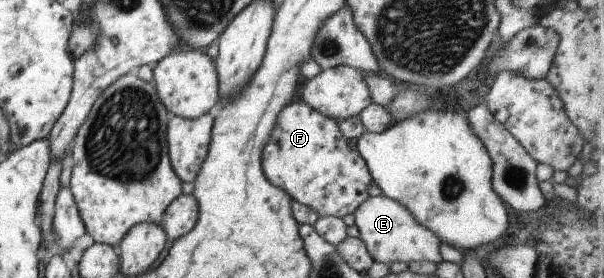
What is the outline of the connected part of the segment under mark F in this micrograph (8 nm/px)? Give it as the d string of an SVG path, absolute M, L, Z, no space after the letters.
M302 101L292 102L292 104L286 104L278 114L276 114L276 126L270 130L270 136L268 137L268 142L266 146L262 149L262 154L260 157L260 166L262 168L262 172L264 173L264 178L268 180L268 182L272 183L272 186L278 186L286 192L286 194L291 198L292 201L299 202L300 204L304 204L304 206L308 206L310 210L314 210L316 212L317 217L326 218L326 216L333 216L334 218L343 218L348 214L354 214L354 210L360 206L360 203L370 196L368 194L368 188L371 181L371 176L369 175L368 169L366 168L364 160L360 154L358 154L358 150L356 150L356 144L354 148L350 148L348 146L348 138L342 136L342 133L339 131L338 126L336 125L336 121L334 119L328 118L323 114L320 114L317 110L310 108L310 106L306 106Z

